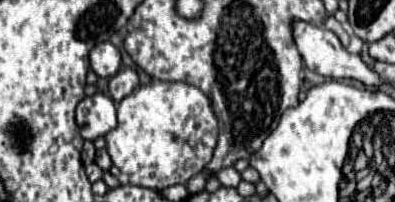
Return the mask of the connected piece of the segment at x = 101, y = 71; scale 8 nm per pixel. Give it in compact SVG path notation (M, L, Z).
M100 42L90 50L90 68L100 78L112 78L122 66L120 50L112 42Z

